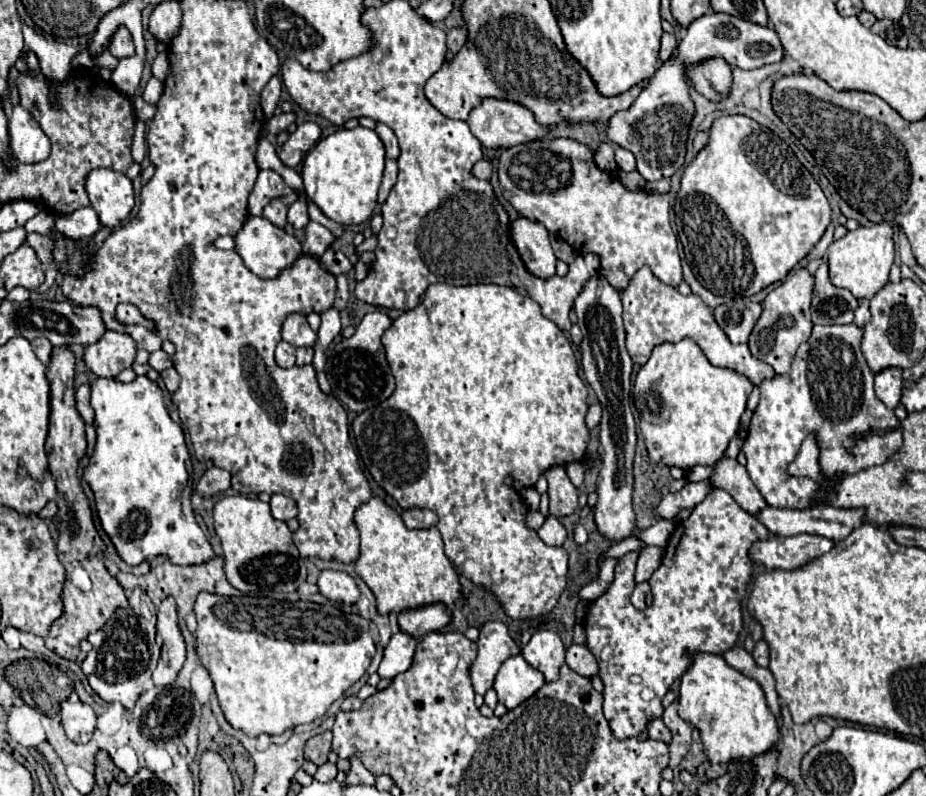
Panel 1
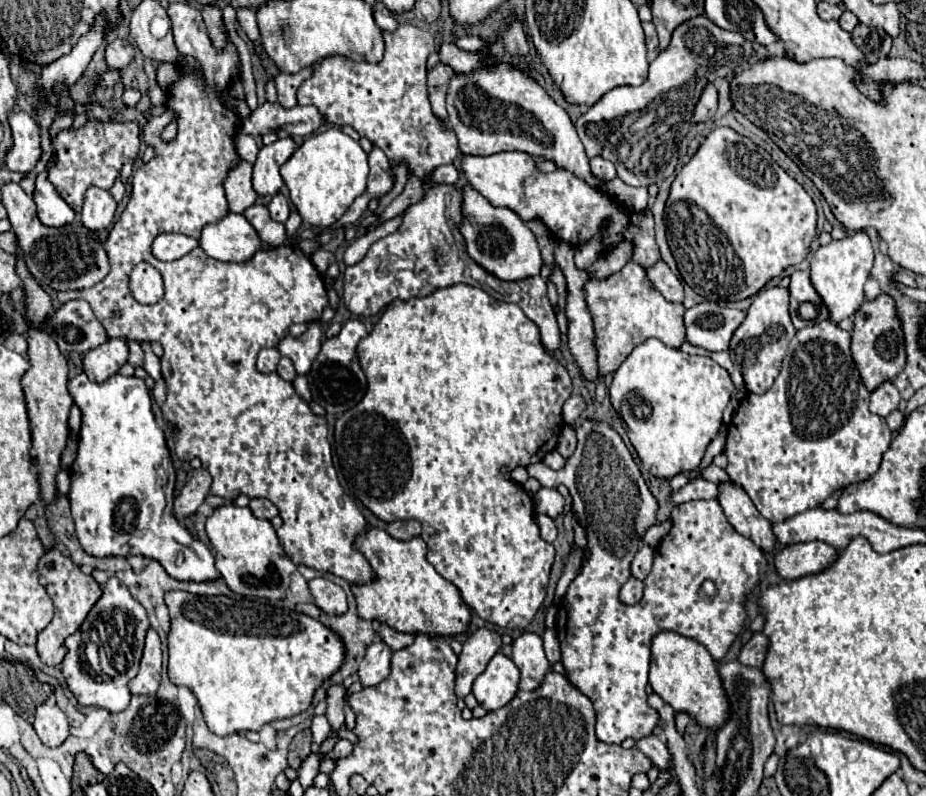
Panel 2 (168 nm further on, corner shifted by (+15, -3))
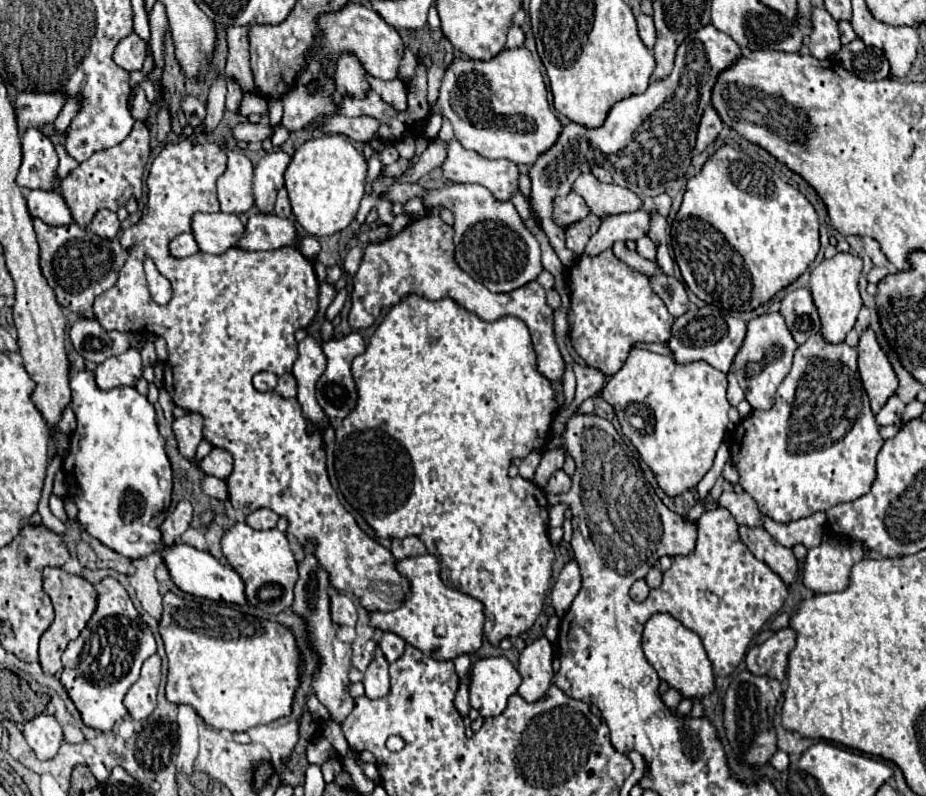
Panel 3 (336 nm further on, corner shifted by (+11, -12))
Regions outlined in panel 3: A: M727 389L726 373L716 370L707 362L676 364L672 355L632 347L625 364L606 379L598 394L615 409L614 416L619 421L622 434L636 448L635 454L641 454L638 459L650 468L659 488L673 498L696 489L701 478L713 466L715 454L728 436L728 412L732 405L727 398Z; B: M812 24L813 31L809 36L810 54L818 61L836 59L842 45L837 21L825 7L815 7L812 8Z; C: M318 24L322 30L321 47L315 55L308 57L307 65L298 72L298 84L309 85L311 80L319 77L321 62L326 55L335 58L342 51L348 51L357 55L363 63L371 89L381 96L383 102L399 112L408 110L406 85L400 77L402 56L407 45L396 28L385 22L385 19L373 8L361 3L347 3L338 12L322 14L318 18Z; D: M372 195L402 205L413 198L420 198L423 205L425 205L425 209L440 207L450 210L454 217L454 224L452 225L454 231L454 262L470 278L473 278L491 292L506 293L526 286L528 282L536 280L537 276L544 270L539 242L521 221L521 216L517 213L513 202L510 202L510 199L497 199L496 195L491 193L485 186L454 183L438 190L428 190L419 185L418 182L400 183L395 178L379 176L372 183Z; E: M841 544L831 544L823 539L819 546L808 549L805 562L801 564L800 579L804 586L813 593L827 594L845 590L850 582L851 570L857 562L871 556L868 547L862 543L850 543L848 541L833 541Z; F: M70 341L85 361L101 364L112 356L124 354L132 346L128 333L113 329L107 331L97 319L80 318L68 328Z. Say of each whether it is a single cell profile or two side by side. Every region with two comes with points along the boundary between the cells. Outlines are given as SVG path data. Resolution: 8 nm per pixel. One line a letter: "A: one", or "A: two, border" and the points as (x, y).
A: one
B: one
C: two, border (368, 75), (386, 80), (399, 77)
D: one
E: one
F: one

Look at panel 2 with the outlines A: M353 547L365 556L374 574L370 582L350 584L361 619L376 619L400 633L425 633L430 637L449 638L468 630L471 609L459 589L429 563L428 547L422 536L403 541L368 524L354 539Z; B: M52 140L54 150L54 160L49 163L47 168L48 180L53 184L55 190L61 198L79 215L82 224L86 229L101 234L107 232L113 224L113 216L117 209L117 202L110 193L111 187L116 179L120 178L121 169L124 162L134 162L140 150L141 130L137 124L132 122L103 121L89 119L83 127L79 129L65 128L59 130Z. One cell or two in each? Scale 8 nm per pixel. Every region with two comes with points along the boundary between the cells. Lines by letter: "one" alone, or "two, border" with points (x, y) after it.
A: one
B: two, border (109, 190), (91, 185), (83, 193), (79, 215)

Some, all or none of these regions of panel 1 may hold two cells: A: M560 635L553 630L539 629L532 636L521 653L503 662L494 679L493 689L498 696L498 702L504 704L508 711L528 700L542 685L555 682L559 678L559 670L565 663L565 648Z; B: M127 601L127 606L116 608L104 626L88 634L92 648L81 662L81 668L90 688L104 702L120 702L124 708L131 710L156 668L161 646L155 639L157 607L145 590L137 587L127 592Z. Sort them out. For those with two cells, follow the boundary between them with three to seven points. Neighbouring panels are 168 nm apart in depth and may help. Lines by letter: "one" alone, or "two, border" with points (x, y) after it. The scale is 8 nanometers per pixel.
A: two, border (521, 652), (521, 655), (543, 675), (545, 682)
B: one

